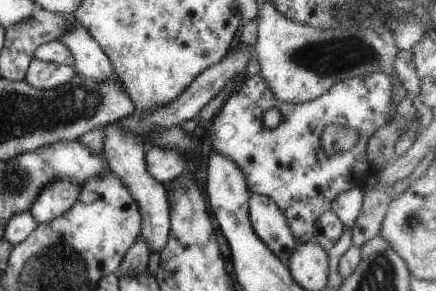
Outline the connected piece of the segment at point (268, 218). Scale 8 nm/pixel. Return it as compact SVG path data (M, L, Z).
M250 193L247 206L254 234L276 258L286 264L296 245L283 213L270 198L255 193Z

